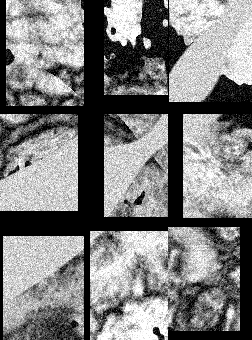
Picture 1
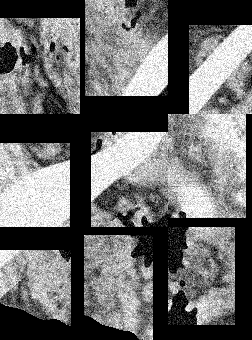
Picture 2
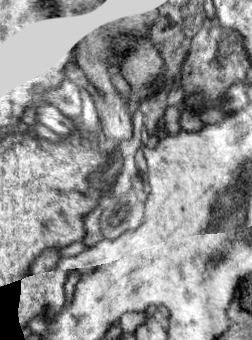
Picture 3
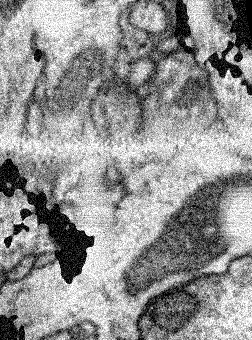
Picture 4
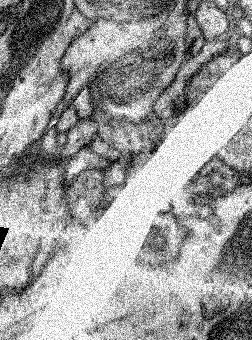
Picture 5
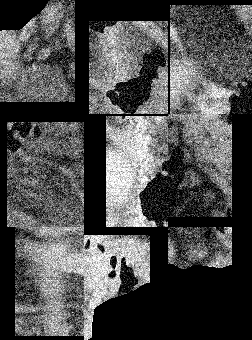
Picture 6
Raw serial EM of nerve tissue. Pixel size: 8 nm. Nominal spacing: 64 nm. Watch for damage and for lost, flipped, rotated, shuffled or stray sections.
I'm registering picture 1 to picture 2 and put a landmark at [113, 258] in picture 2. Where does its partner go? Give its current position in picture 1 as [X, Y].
[11, 37]

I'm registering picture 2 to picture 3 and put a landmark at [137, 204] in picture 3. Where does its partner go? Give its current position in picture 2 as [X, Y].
[42, 148]

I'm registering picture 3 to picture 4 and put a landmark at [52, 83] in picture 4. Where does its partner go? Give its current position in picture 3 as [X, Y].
[84, 67]

